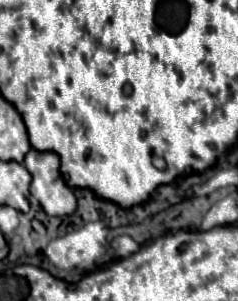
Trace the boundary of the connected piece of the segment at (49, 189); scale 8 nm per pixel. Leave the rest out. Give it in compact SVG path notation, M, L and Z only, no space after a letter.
M31 149L23 163L31 173L31 195L47 215L71 215L77 209L77 199L59 173L57 153Z

